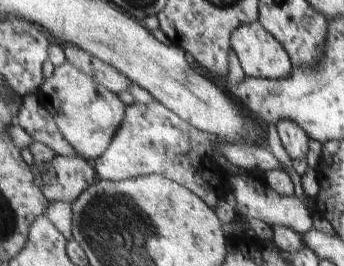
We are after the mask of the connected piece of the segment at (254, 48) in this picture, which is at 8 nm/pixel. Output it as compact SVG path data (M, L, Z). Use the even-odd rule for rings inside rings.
M260 21L240 25L232 36L232 49L249 77L285 79L294 65L281 45Z

